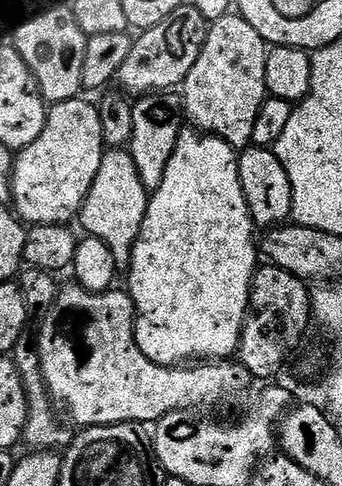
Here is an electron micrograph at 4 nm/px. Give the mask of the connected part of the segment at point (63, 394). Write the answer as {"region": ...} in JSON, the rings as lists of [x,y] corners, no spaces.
{"region":[[[79,285],[71,286],[66,288],[65,291],[63,288],[57,294],[52,308],[49,311],[43,312],[42,319],[44,319],[44,324],[40,327],[40,335],[38,334],[38,346],[40,348],[40,368],[44,374],[44,380],[48,386],[48,393],[52,397],[53,404],[60,409],[65,407],[68,410],[69,417],[73,419],[71,422],[77,428],[109,427],[115,423],[154,425],[162,417],[166,417],[166,413],[170,413],[171,411],[199,408],[200,391],[215,391],[220,397],[228,397],[231,394],[240,395],[248,386],[253,386],[254,380],[252,374],[238,361],[200,361],[195,365],[177,365],[175,367],[163,367],[154,361],[150,361],[150,357],[146,357],[146,353],[142,353],[142,349],[138,349],[138,345],[136,344],[136,308],[132,306],[132,296],[128,294],[127,290],[87,291],[85,287]]]}

